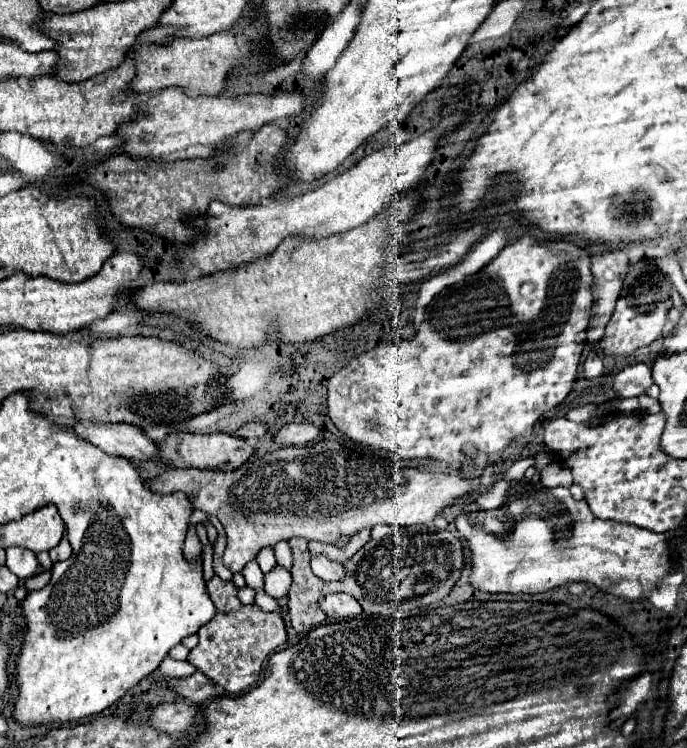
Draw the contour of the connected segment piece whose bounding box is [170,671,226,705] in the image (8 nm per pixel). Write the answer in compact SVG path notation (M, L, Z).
M196 671L186 679L170 679L170 685L176 689L176 693L186 697L194 705L202 705L204 701L226 695L226 691L220 685L214 685L214 681L200 671Z

